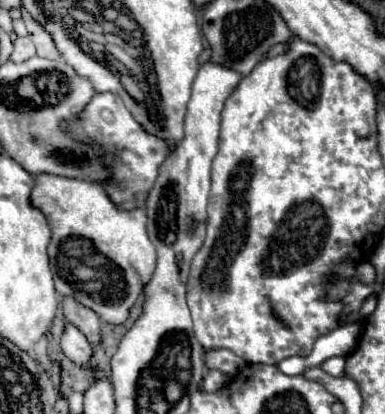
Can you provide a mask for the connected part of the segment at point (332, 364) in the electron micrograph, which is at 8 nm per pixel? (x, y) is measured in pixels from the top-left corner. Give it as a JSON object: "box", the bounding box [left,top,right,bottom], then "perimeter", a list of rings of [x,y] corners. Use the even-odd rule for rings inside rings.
{"box":[320,357,344,377],"perimeter":[[[332,357],[332,359],[326,359],[320,367],[322,367],[326,373],[334,375],[334,377],[342,377],[342,375],[344,375],[344,359],[342,359],[342,357]]]}

